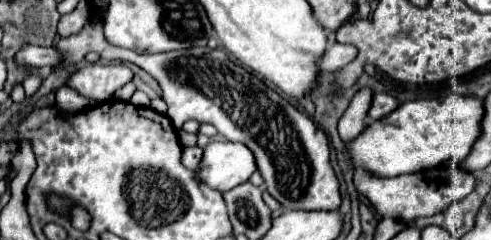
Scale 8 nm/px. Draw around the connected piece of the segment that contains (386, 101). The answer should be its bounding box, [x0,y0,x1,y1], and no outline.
[367,93,399,121]

